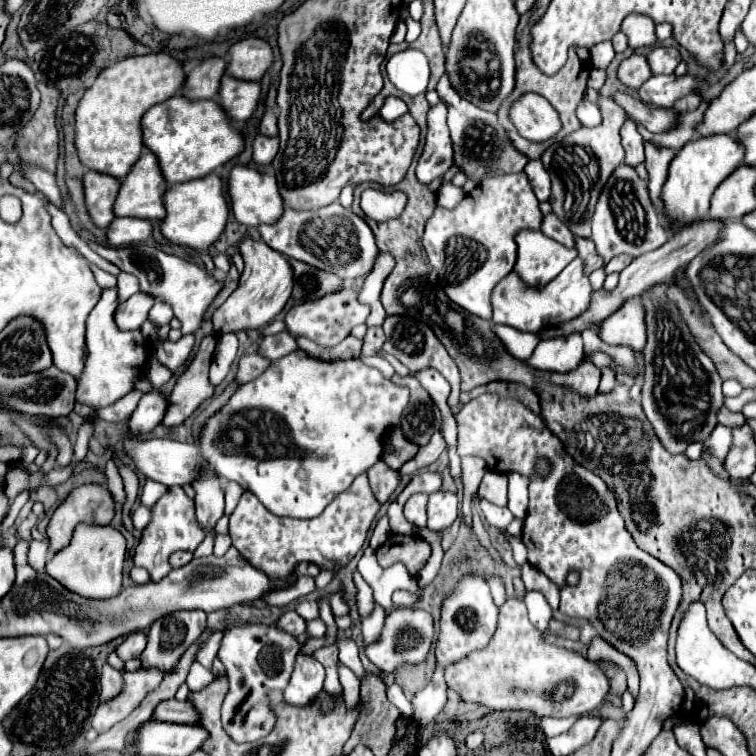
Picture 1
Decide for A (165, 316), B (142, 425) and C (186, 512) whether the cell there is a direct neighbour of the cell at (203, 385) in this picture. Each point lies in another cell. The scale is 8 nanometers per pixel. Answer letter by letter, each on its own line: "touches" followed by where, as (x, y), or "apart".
A: apart
B: touches (166, 409)
C: apart

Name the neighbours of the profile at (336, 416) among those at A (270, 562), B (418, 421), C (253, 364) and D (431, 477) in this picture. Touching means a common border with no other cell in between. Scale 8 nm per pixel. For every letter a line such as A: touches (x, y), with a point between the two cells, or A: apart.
A: touches (301, 518)
B: touches (408, 399)
C: touches (257, 376)
D: apart

